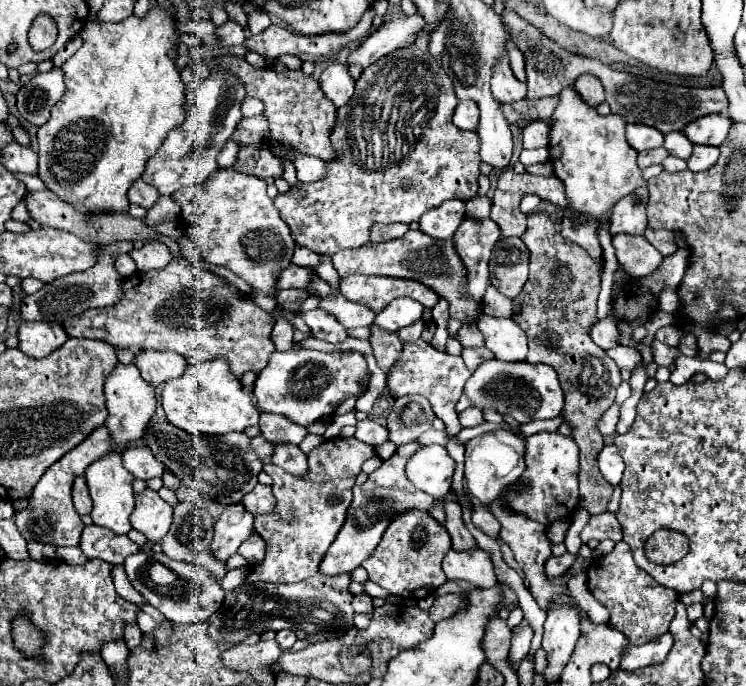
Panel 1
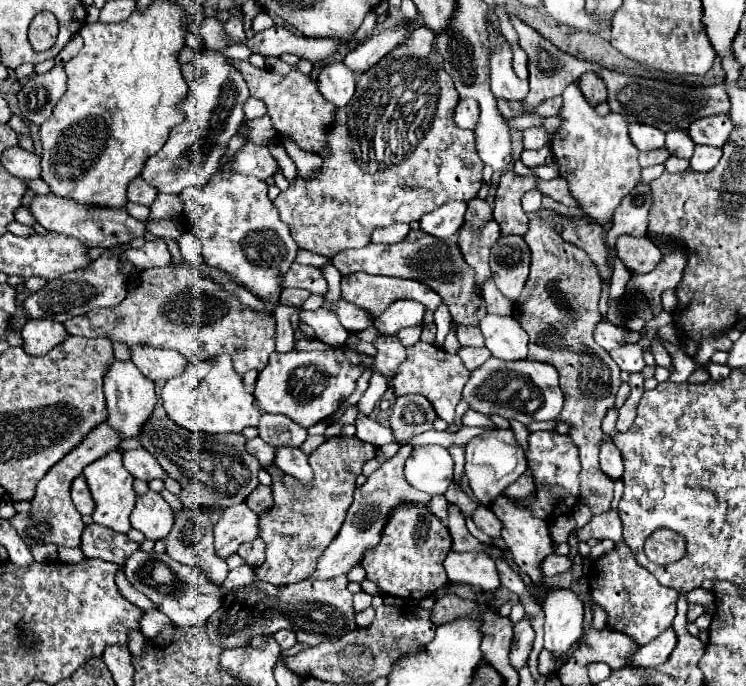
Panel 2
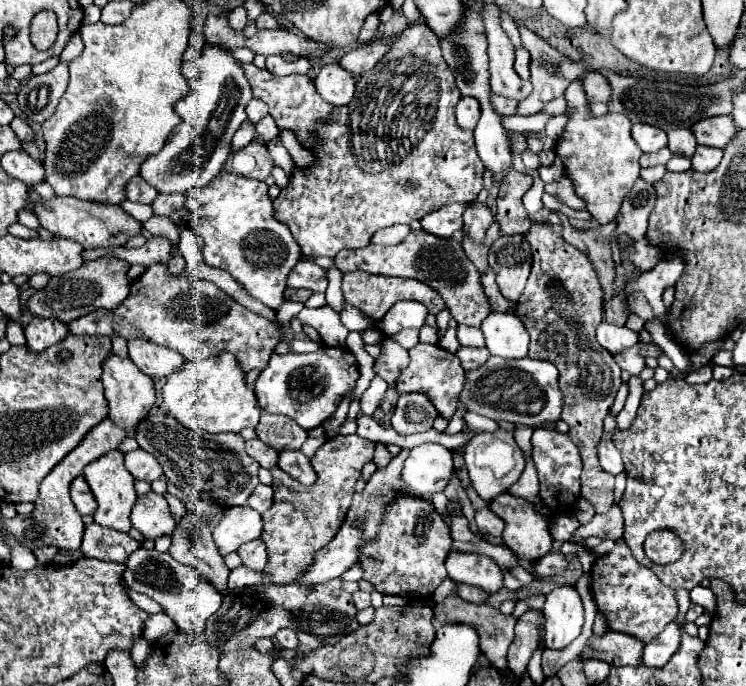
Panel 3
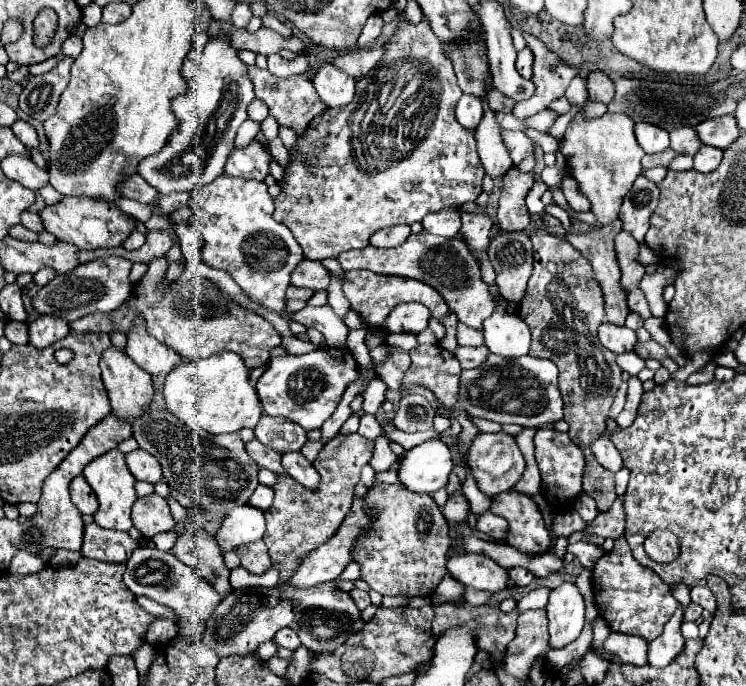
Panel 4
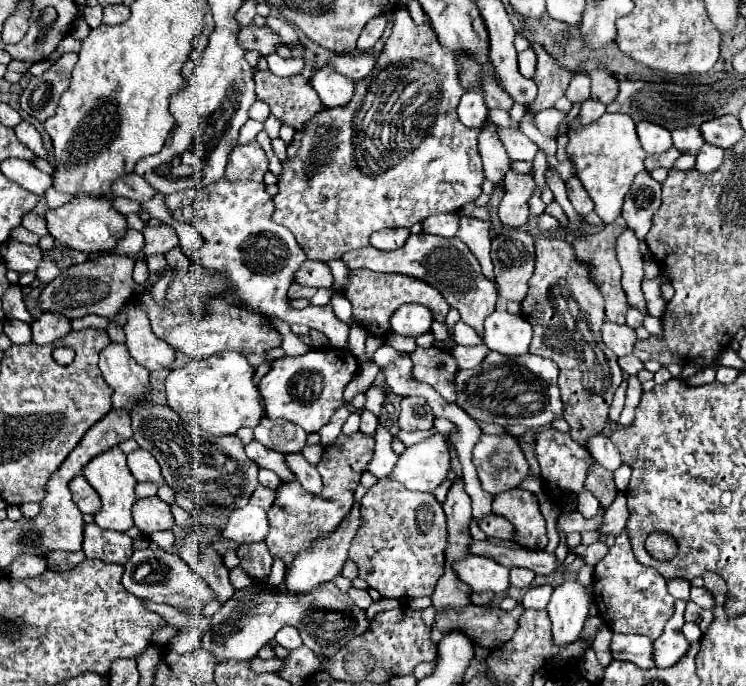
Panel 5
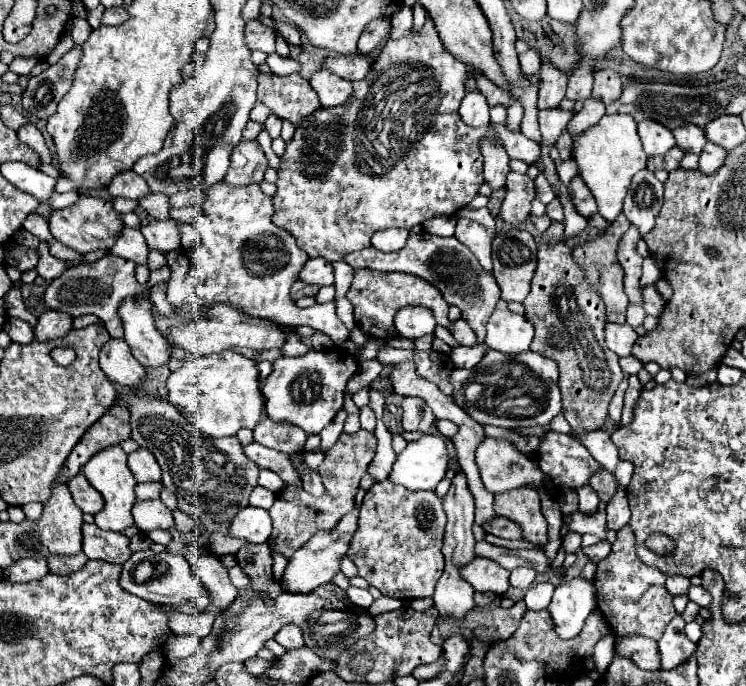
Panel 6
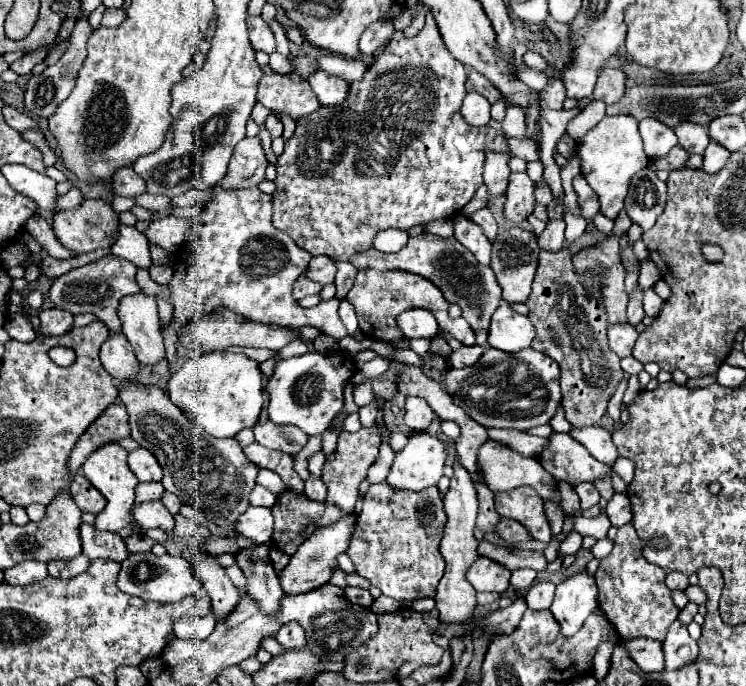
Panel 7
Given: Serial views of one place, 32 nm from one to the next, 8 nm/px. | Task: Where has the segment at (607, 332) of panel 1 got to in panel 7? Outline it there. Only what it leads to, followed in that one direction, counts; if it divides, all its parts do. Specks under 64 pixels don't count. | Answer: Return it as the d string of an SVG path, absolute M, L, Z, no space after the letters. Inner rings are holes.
M608 324L608 346L620 356L626 358L632 354L638 332L630 324Z

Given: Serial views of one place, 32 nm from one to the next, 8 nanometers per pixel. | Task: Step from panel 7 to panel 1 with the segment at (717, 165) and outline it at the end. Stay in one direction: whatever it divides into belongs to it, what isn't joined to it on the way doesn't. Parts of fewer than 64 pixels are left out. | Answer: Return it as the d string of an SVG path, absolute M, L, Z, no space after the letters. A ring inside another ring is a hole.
M696 144L696 146L692 148L690 158L686 160L688 170L692 170L692 172L702 172L704 168L710 168L712 164L716 164L718 156L720 156L720 150L718 150L716 146L698 146L698 144Z

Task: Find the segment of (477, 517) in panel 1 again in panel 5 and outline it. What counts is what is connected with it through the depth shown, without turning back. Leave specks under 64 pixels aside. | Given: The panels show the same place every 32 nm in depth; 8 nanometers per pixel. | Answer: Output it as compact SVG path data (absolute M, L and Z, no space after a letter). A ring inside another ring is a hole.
M488 514L478 522L480 530L488 536L488 538L502 538L502 540L510 540L512 538L512 524L508 524L508 520L496 516L496 514Z

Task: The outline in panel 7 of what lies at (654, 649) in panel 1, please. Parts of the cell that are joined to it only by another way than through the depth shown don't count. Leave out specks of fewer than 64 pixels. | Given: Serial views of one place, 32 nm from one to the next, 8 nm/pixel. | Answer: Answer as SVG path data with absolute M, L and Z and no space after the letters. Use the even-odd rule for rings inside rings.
M674 620L662 640L664 668L676 670L684 664L690 664L698 658L698 644L688 636L686 626L680 620Z

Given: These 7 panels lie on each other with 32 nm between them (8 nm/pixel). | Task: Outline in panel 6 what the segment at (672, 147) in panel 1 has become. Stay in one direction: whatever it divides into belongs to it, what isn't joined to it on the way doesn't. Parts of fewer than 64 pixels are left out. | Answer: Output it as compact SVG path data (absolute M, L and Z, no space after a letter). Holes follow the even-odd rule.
M686 124L686 126L680 126L676 130L672 130L674 138L676 138L676 146L684 152L694 152L694 154L700 154L706 140L704 140L704 130L702 128L696 128L692 124Z

